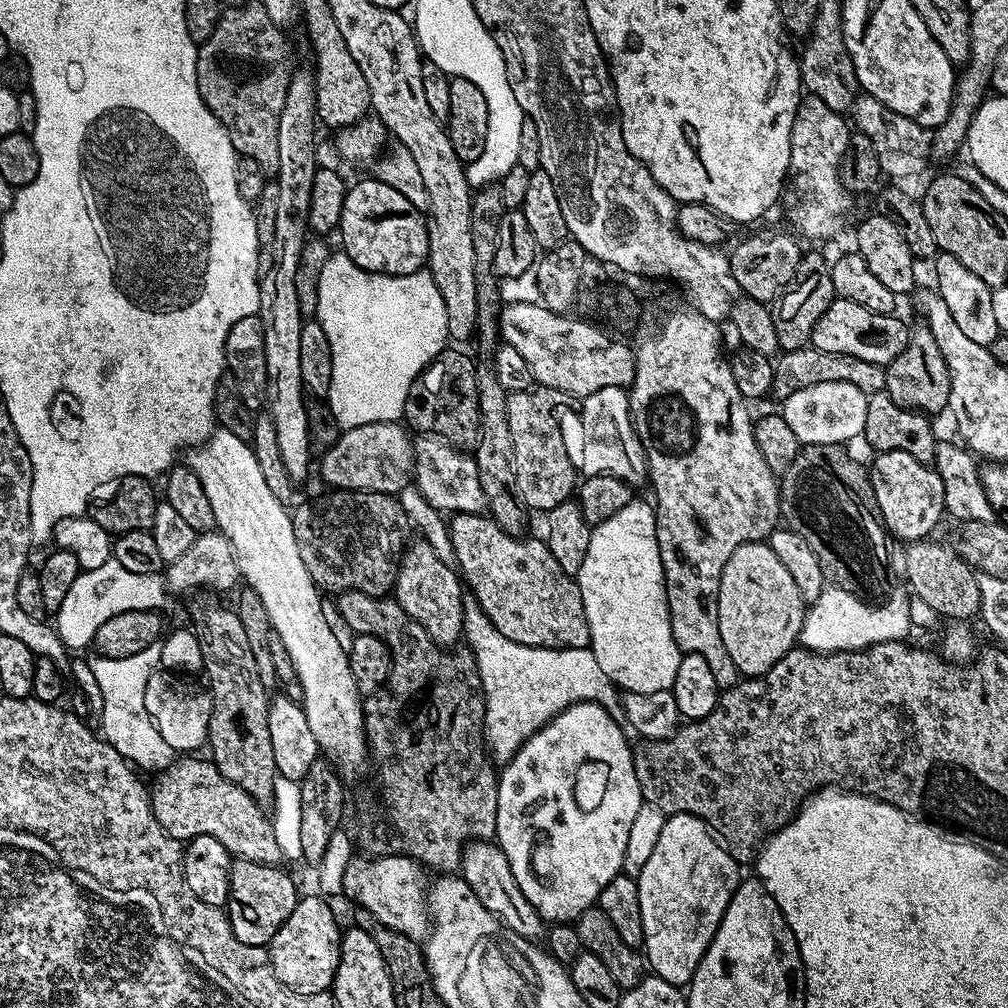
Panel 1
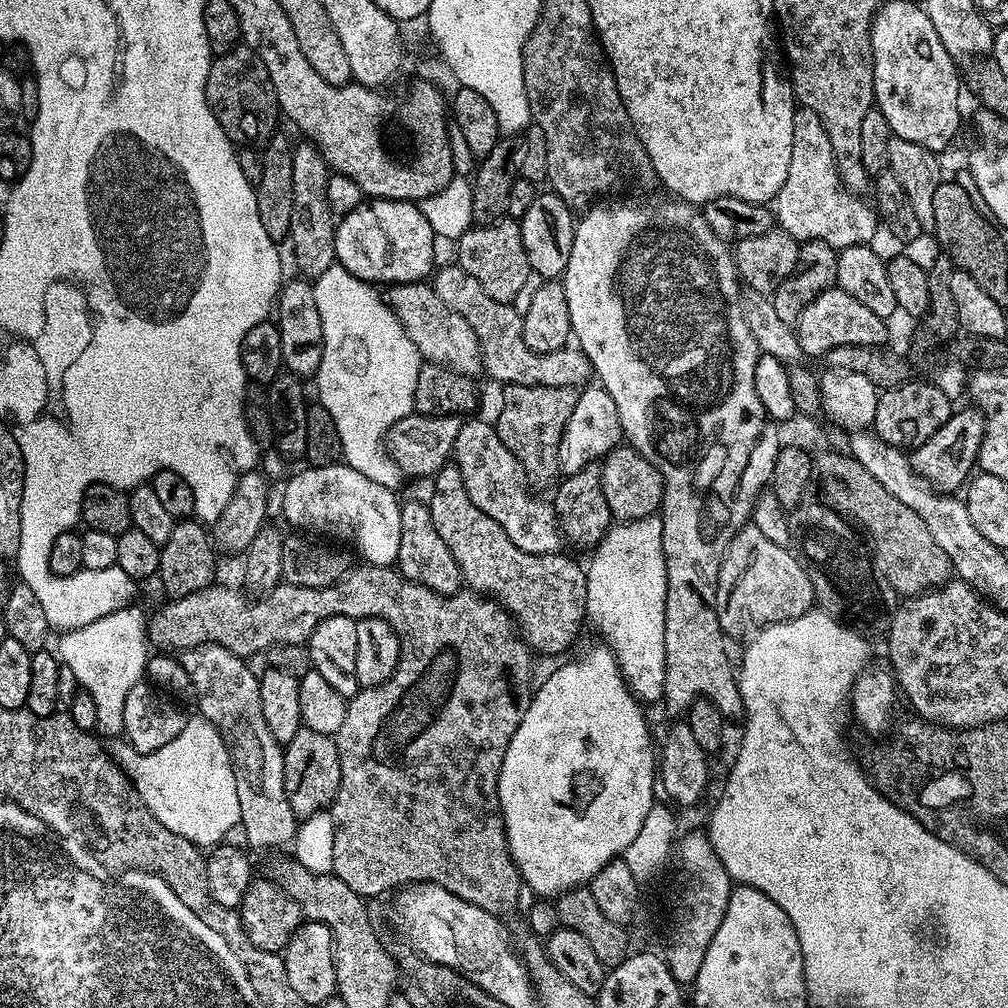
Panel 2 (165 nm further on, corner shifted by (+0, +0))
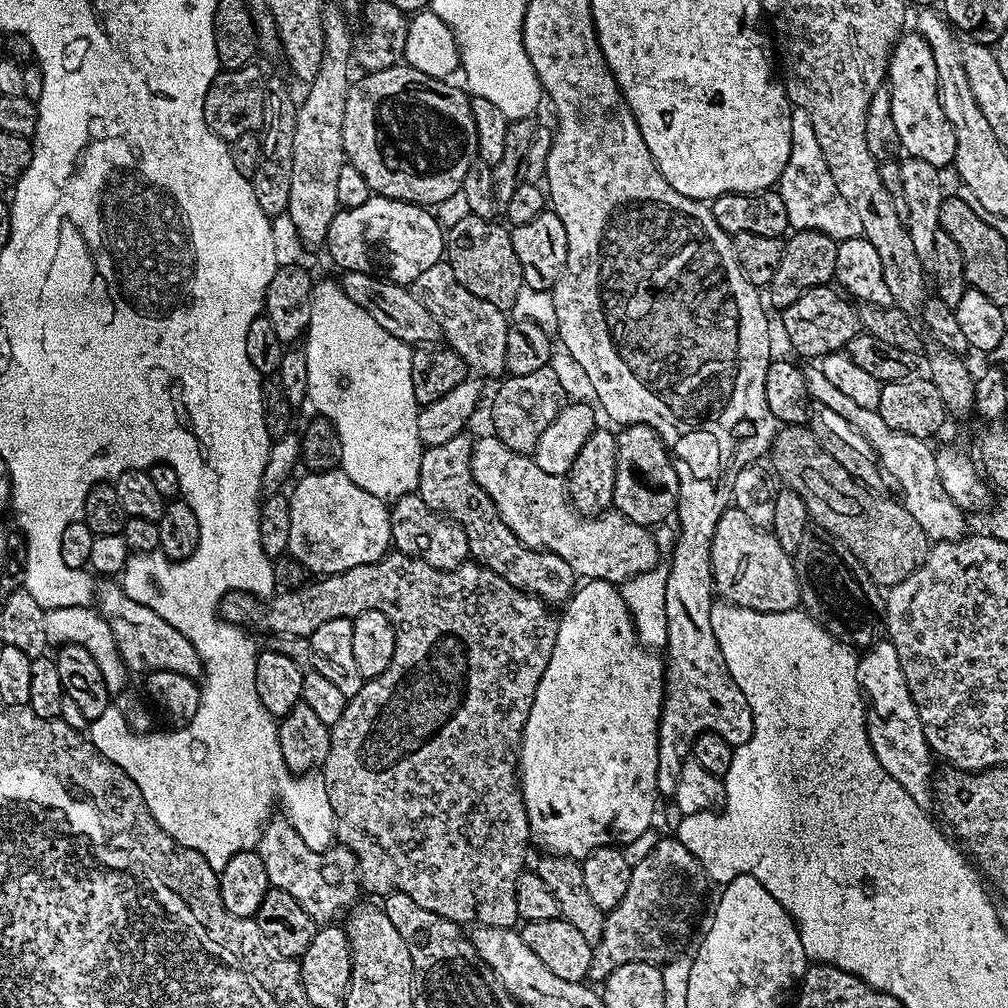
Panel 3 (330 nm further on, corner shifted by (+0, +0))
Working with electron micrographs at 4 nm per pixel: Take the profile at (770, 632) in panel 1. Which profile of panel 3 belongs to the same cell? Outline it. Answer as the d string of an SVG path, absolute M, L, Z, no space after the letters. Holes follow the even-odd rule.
M729 506L718 518L712 539L712 578L715 591L723 603L734 608L749 608L755 612L791 612L800 604L800 583L796 577L793 557L776 541L768 528L759 528L746 518L742 510Z

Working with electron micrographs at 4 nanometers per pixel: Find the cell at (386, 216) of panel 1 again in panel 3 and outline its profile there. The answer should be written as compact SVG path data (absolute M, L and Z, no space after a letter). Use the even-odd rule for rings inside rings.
M383 198L362 202L360 208L340 208L330 222L326 249L344 264L344 272L370 272L382 280L415 282L422 270L442 260L442 228L440 232L424 212L423 207Z

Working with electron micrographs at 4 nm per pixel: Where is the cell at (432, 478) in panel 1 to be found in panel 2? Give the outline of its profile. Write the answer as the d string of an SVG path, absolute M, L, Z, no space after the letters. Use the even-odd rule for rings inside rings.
M468 418L461 423L454 449L454 463L462 474L464 488L468 492L470 502L482 510L494 522L504 527L504 533L518 546L518 550L526 550L530 554L559 553L562 537L556 525L556 514L551 503L543 504L528 493L529 485L520 470L520 464L510 454L510 450L502 442L495 427L484 420Z

